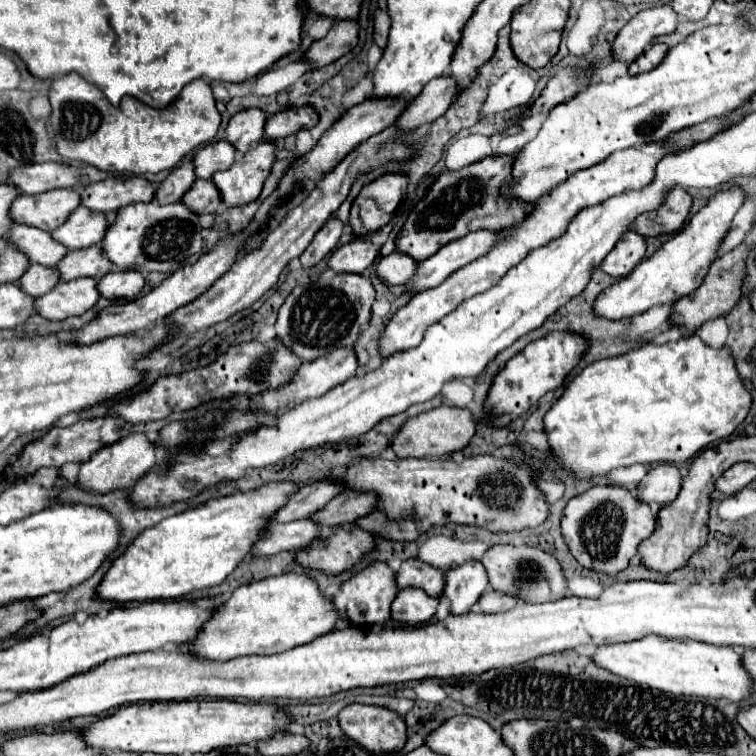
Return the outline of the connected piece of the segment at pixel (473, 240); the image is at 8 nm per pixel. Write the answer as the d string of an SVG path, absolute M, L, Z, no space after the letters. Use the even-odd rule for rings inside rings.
M475 231L461 239L455 239L441 247L433 257L419 263L417 273L413 277L417 291L429 289L445 281L453 271L465 267L467 263L483 257L491 245L495 245L495 237L499 237L493 231Z

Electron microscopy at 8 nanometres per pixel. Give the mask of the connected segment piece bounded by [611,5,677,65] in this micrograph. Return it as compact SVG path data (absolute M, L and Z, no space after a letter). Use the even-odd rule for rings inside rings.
M669 5L649 7L639 11L615 37L611 53L615 61L629 65L651 43L653 37L673 33L677 27L677 15Z

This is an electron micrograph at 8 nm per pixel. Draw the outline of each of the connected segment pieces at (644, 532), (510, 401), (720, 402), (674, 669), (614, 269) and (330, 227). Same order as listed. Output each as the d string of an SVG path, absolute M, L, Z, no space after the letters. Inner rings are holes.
M605 485L591 487L583 495L573 497L561 519L561 533L567 541L573 557L587 569L617 575L623 571L631 557L637 553L637 545L647 539L655 529L655 515L649 505L633 497L625 487Z
M549 333L547 337L529 343L521 353L509 359L505 369L497 373L485 401L485 409L489 409L495 417L495 427L505 427L521 413L529 411L531 405L535 407L547 391L561 387L565 377L577 367L579 357L583 357L583 349L587 349L587 341L583 341L579 333Z
M695 333L675 343L647 343L623 355L595 361L577 375L545 415L553 455L577 477L607 475L611 469L635 463L683 463L717 439L727 439L747 417L751 393L737 373L727 347L711 347Z
M643 637L629 643L615 643L597 647L591 655L595 665L615 673L617 677L631 679L639 685L659 689L673 695L695 695L713 697L739 703L749 697L753 679L741 663L741 655L733 647L709 645L693 639L665 639L665 637Z
M627 231L623 235L623 241L617 241L615 249L611 249L611 253L603 259L601 269L611 277L621 279L629 275L643 257L645 257L645 239L635 231Z
M331 217L331 219L315 233L313 241L311 241L309 247L305 249L305 253L299 257L303 269L315 267L321 259L325 259L329 253L333 253L333 249L337 247L339 237L341 237L341 233L343 233L343 229L345 229L345 225L343 225L339 219Z

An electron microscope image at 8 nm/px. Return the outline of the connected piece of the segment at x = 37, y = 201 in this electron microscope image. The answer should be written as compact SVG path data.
M53 189L39 195L19 195L11 203L11 221L53 231L77 207L79 193L75 189Z

